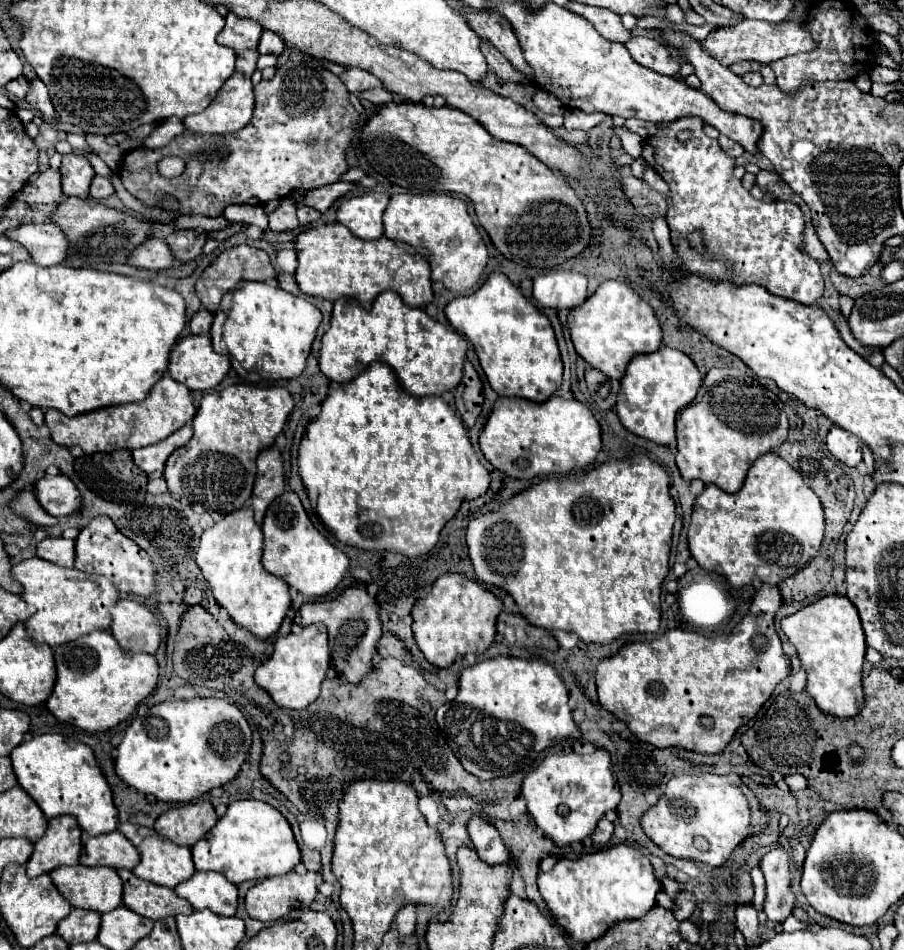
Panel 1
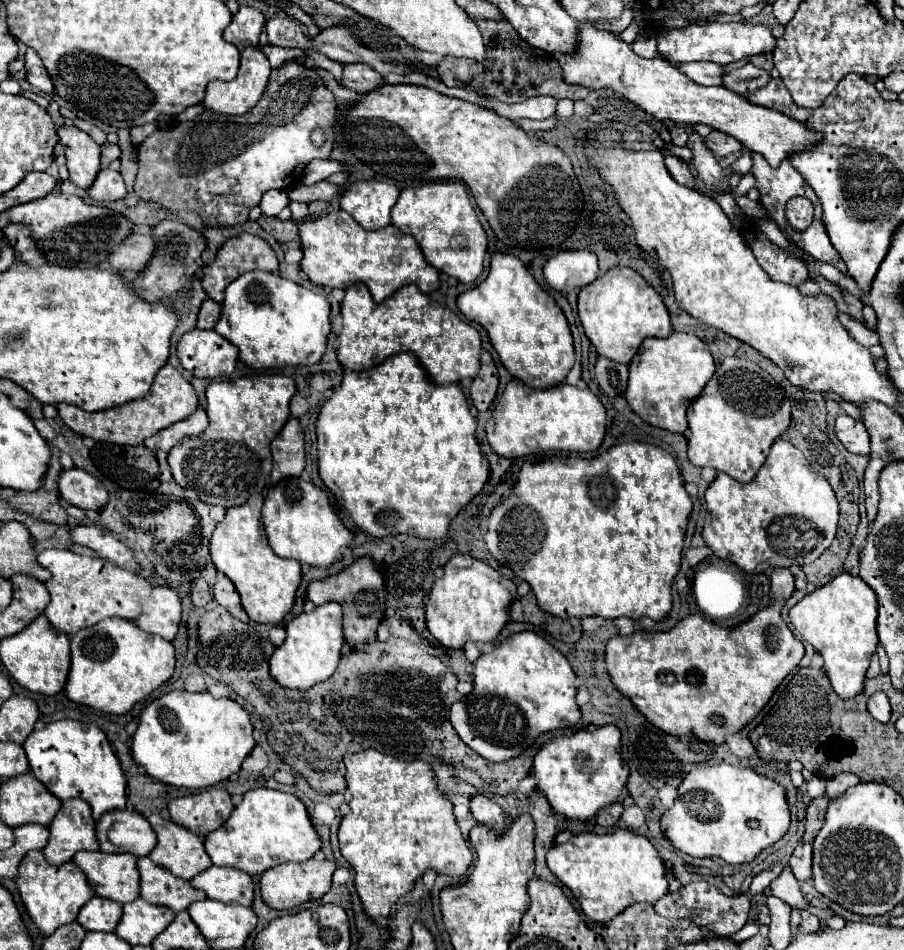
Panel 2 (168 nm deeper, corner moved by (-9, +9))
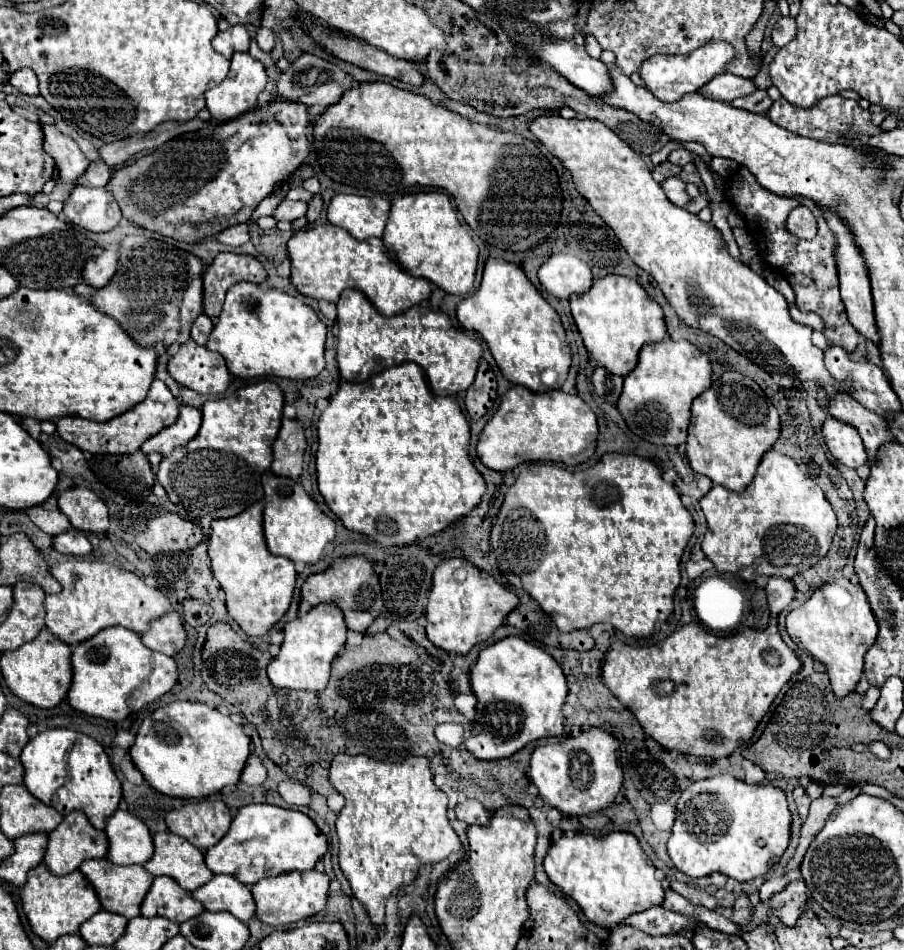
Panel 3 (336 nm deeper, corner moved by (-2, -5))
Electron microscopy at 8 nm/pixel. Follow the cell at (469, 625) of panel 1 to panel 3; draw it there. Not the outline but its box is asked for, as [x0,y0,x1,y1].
[427,558,519,654]

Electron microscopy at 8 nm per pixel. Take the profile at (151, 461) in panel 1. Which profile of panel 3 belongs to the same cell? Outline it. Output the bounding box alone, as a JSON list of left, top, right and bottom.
[141,406,201,456]

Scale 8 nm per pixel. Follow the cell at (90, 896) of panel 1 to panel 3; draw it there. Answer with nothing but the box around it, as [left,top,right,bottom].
[79,858,153,918]

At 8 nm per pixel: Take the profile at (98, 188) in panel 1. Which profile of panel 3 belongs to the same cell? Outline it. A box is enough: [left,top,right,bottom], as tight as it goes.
[61,186,121,232]

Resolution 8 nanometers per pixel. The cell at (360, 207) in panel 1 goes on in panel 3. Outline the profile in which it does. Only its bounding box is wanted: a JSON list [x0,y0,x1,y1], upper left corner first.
[327,194,389,238]

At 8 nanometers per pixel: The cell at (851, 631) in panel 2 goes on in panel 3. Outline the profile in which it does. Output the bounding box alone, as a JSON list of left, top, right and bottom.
[787,578,877,698]

